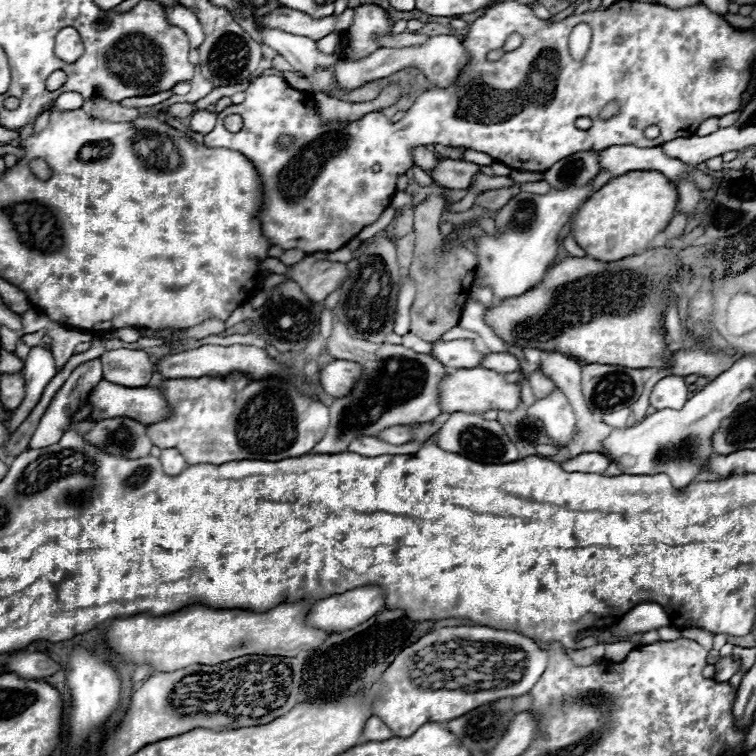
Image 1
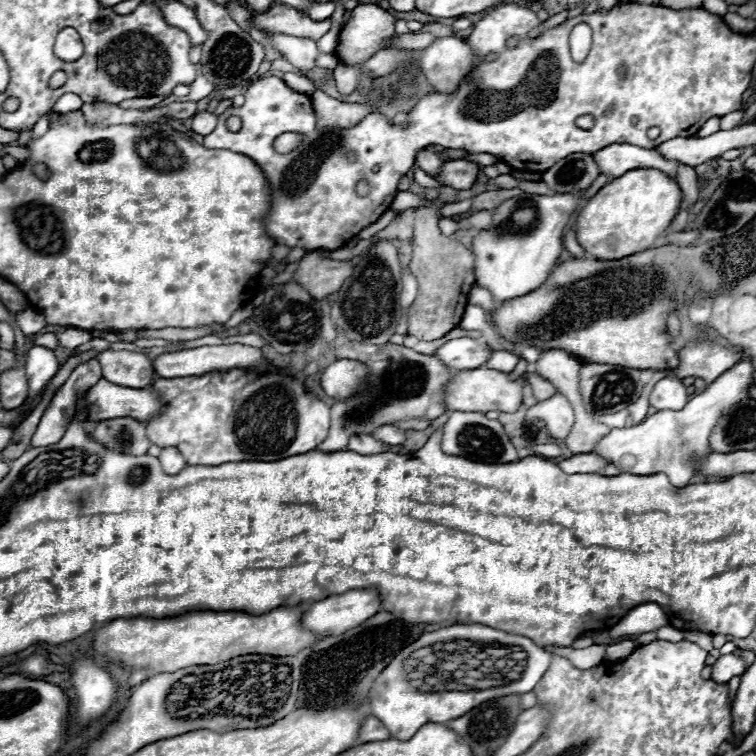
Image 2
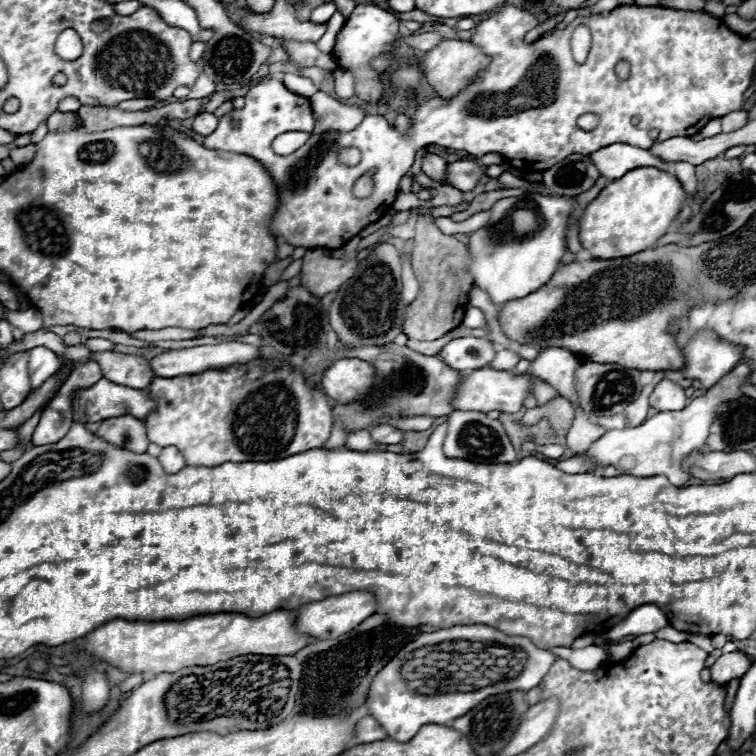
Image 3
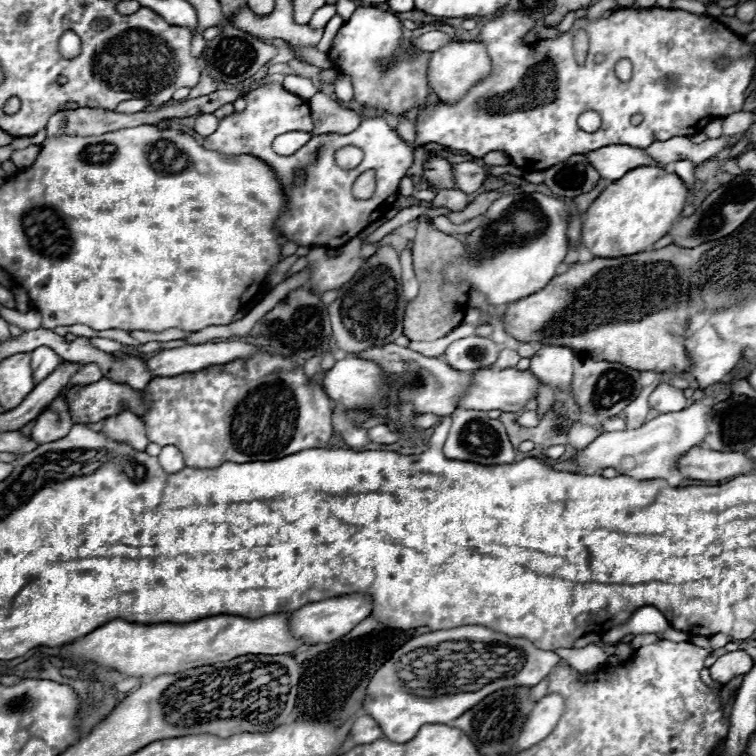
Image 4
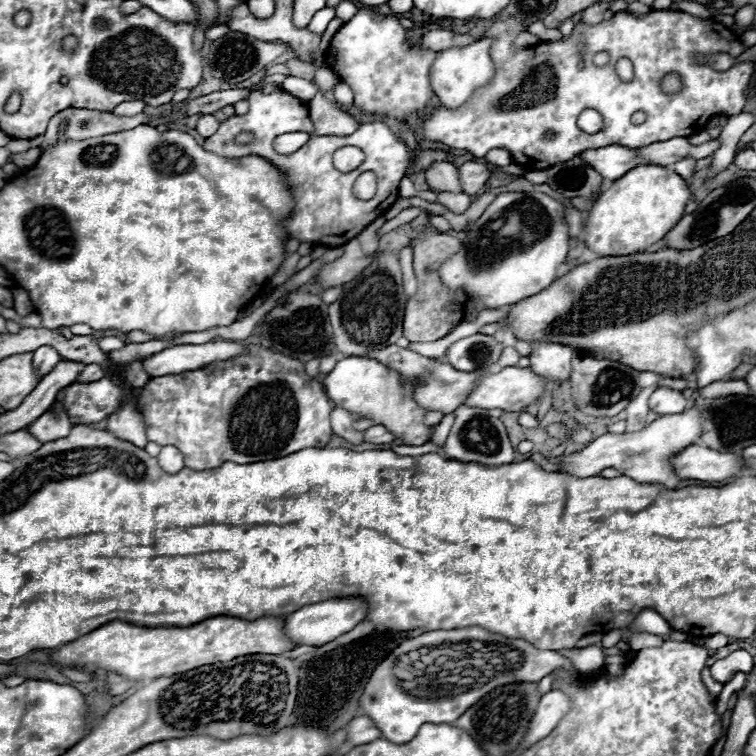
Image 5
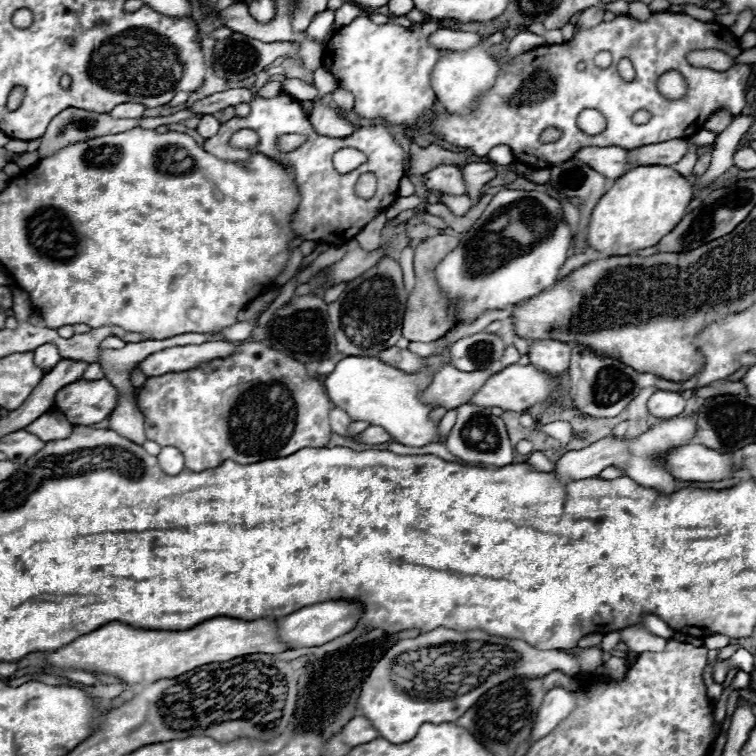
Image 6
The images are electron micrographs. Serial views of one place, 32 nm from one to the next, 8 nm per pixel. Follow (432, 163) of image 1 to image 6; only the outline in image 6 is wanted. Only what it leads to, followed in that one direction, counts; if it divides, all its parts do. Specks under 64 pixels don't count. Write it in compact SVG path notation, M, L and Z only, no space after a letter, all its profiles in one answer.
M438 166L432 172L426 172L422 180L428 190L438 190L438 192L450 194L450 196L468 194L458 166Z

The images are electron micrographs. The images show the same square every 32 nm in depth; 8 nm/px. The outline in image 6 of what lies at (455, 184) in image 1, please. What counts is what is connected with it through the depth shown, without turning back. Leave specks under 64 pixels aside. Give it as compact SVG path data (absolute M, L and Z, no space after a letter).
M472 162L472 164L462 166L462 174L464 174L464 182L468 186L468 194L470 194L472 202L476 204L476 200L480 200L482 186L488 184L492 178L496 178L498 170L490 162Z

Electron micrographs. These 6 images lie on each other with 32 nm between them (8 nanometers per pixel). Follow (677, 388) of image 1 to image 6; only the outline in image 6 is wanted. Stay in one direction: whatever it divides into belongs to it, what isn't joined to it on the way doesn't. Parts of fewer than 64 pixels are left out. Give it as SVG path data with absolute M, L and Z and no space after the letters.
M658 390L648 400L648 412L658 420L666 420L672 416L680 416L684 412L684 404L686 400L678 392Z

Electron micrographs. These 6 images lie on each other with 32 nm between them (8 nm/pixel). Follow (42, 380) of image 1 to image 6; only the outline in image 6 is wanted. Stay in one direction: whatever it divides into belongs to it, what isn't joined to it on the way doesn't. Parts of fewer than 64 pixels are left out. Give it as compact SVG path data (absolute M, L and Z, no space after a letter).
M42 344L34 350L34 358L36 358L36 364L44 370L50 370L52 366L56 366L56 362L62 358L58 354L58 348L54 344Z

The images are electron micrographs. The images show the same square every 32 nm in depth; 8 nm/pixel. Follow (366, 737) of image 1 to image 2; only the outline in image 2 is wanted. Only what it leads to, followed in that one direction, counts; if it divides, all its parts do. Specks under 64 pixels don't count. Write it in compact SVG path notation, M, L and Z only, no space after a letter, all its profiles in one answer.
M368 716L362 720L360 724L360 730L358 730L358 744L366 744L366 742L378 742L378 740L386 740L390 738L388 730L382 726L380 720Z

